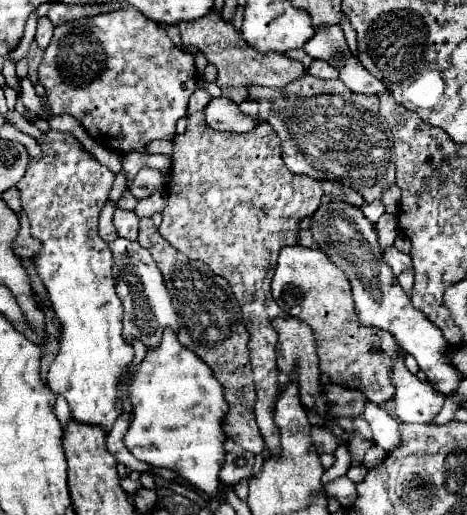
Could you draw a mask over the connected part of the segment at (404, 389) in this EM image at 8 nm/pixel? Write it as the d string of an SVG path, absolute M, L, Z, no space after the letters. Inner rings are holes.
M403 354L395 360L395 368L391 380L397 388L393 400L397 418L401 422L417 422L429 424L443 408L443 396L437 394L431 382L421 382L415 374L411 374L403 364Z

